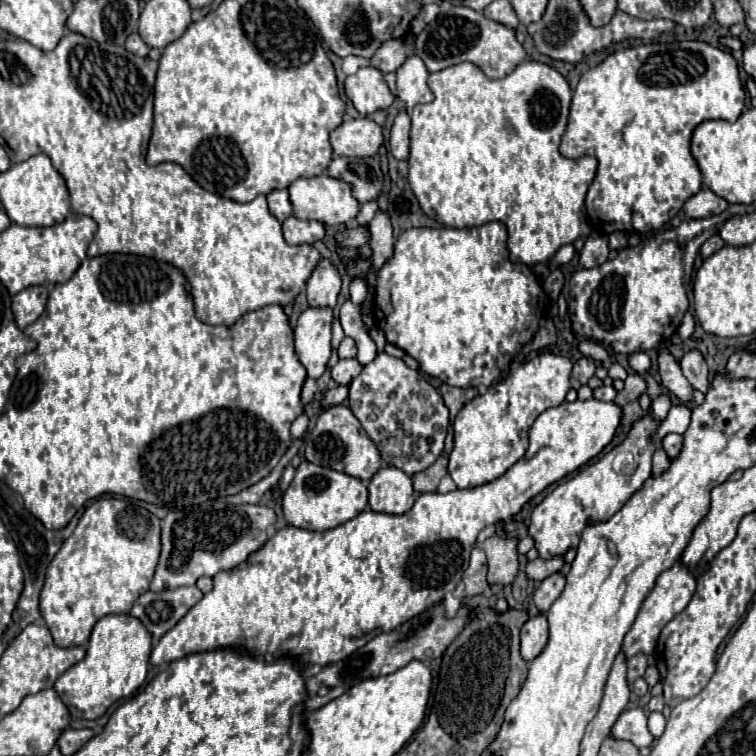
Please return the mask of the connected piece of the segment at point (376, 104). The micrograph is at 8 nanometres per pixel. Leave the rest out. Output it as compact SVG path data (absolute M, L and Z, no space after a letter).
M364 66L356 74L348 76L344 82L344 90L360 116L384 110L394 102L384 76L372 66Z

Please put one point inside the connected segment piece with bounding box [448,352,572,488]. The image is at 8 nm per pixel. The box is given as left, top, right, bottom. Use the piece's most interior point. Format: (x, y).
(491, 432)

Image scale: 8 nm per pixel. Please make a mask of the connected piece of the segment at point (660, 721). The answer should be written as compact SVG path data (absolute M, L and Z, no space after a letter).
M650 712L648 714L648 730L654 738L660 738L666 728L666 718L662 712Z

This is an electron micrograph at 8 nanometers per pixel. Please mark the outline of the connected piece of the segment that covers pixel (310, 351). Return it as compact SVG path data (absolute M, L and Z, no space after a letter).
M308 308L300 314L294 328L296 356L308 376L318 380L330 360L330 336L334 314L330 308Z

